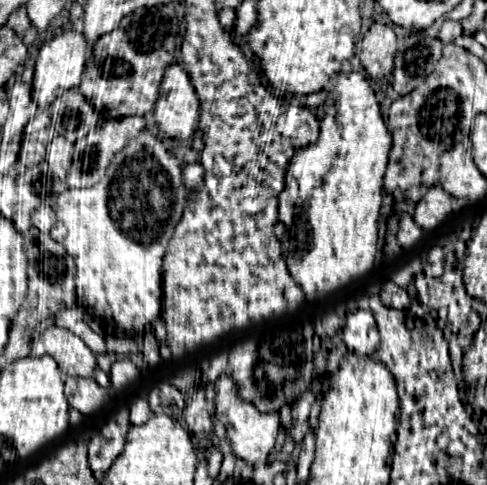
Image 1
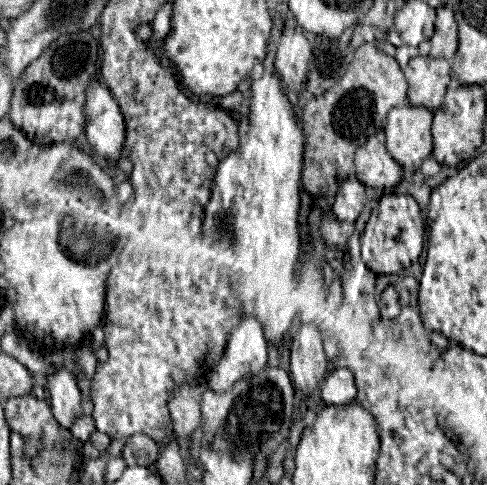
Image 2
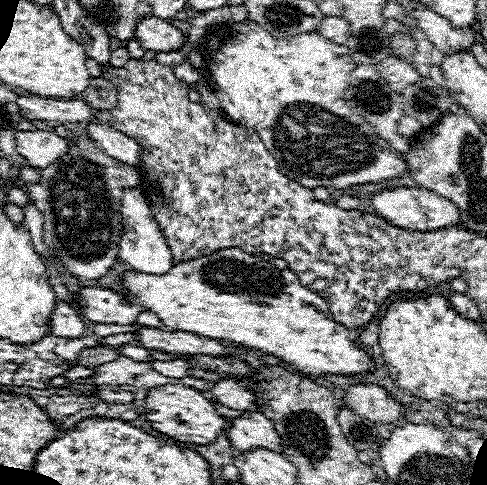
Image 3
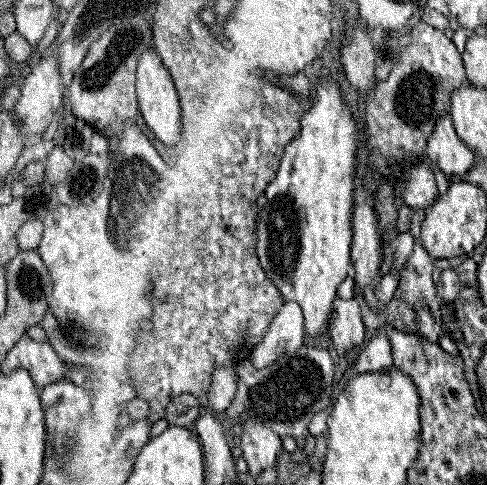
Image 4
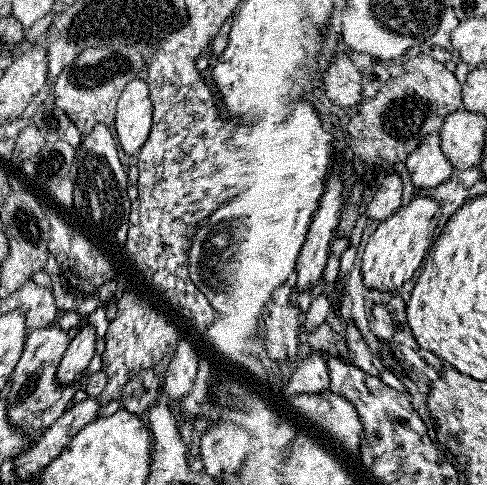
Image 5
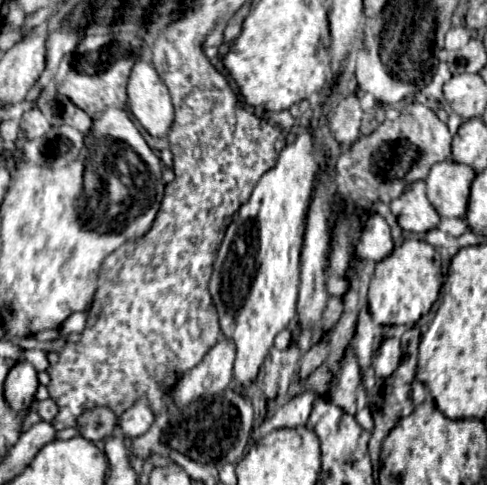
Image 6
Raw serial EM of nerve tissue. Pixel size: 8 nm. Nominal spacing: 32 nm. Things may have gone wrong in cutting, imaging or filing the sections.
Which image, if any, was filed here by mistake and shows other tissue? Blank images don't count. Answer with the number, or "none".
none

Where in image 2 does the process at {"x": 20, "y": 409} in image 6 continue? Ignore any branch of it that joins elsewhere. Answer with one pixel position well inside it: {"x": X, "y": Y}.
{"x": 66, "y": 394}

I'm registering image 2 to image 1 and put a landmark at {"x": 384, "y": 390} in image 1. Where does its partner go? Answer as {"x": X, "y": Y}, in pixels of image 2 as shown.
{"x": 362, "y": 429}

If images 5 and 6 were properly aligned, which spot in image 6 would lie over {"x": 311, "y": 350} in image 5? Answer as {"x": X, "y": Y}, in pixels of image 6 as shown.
{"x": 301, "y": 391}

